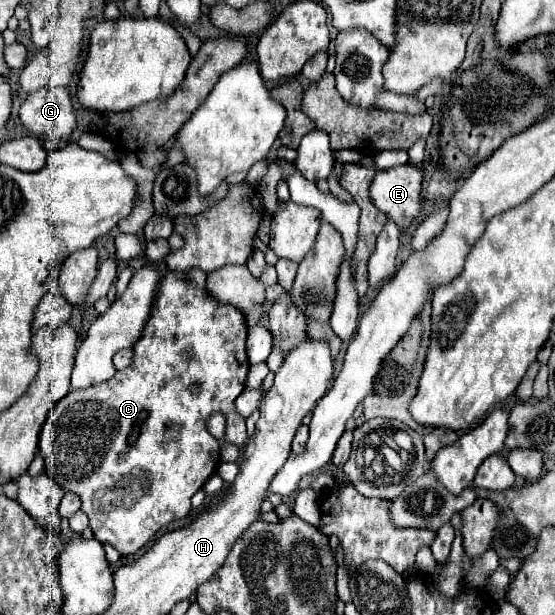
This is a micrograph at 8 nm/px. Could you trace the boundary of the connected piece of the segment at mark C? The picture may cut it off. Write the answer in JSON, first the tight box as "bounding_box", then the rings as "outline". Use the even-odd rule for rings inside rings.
{"bounding_box":[39,273,249,555],"outline":[[[167,273],[163,277],[163,285],[159,291],[159,301],[155,303],[155,313],[151,315],[151,321],[147,321],[141,339],[135,343],[133,351],[133,363],[123,369],[117,371],[109,381],[103,381],[99,385],[87,387],[87,389],[75,389],[69,391],[59,403],[55,403],[55,407],[51,409],[47,423],[43,427],[41,433],[41,447],[39,453],[43,455],[43,459],[47,461],[47,467],[51,471],[51,479],[65,491],[73,491],[75,495],[81,497],[81,509],[87,513],[89,521],[91,521],[91,529],[95,533],[95,539],[101,541],[103,545],[109,543],[113,545],[121,555],[133,555],[137,553],[141,547],[145,547],[159,529],[167,527],[171,521],[179,521],[185,519],[191,511],[191,497],[203,487],[203,483],[215,473],[217,463],[219,463],[219,451],[221,451],[221,443],[209,435],[207,431],[207,417],[211,413],[221,411],[227,417],[227,433],[225,433],[225,441],[233,443],[237,449],[241,449],[247,443],[247,431],[245,431],[245,417],[241,417],[235,409],[235,399],[239,397],[239,393],[245,389],[245,377],[247,377],[247,369],[249,369],[249,361],[245,357],[245,337],[247,337],[247,323],[245,323],[245,315],[235,309],[233,305],[215,301],[215,297],[211,297],[205,289],[195,289],[189,283],[185,283],[181,273]]]}

